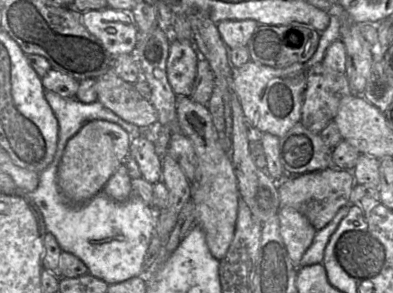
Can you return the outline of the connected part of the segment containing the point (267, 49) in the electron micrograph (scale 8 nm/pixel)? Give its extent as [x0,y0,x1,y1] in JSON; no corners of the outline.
[247,23,320,68]

